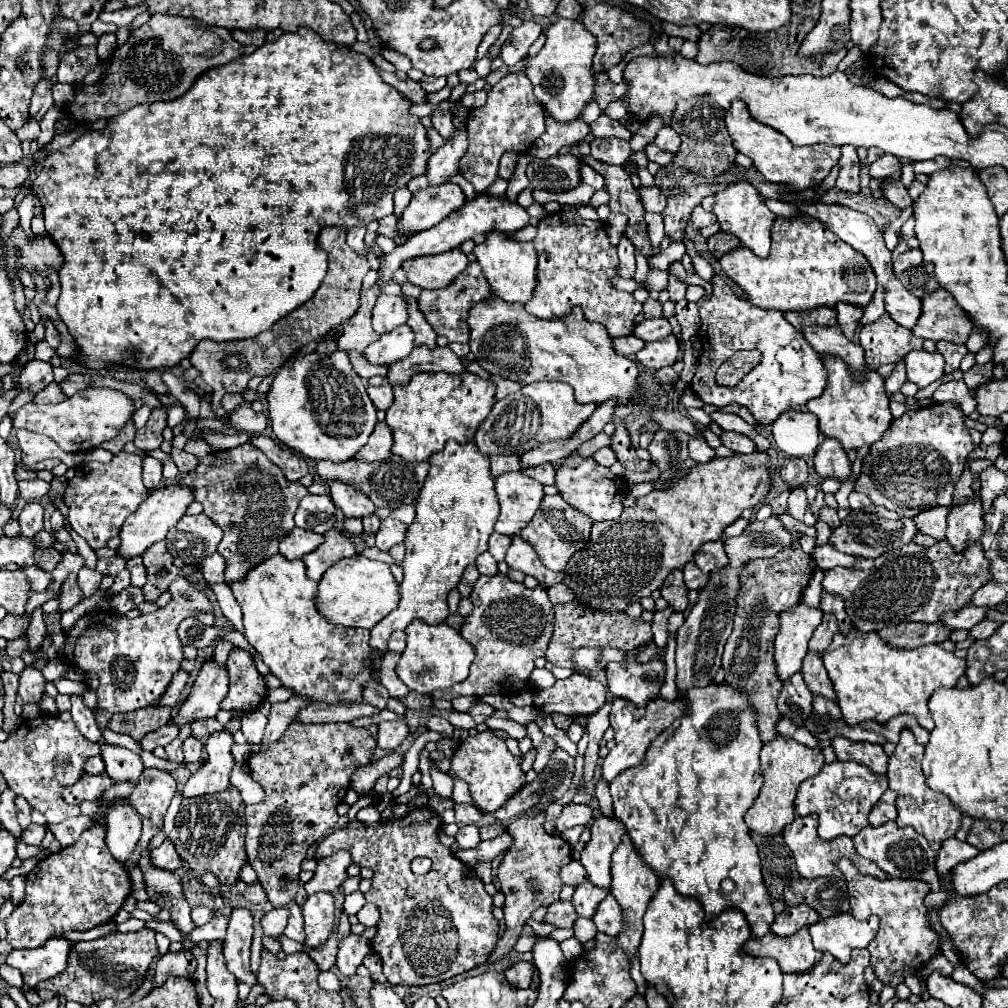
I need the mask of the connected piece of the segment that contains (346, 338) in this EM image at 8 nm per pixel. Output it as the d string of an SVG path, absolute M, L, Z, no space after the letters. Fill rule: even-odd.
M374 285L370 291L366 291L360 299L360 309L352 319L344 323L342 335L336 339L338 351L350 353L356 351L360 357L364 357L364 349L378 339L378 333L372 329L372 307L380 295L380 287Z

